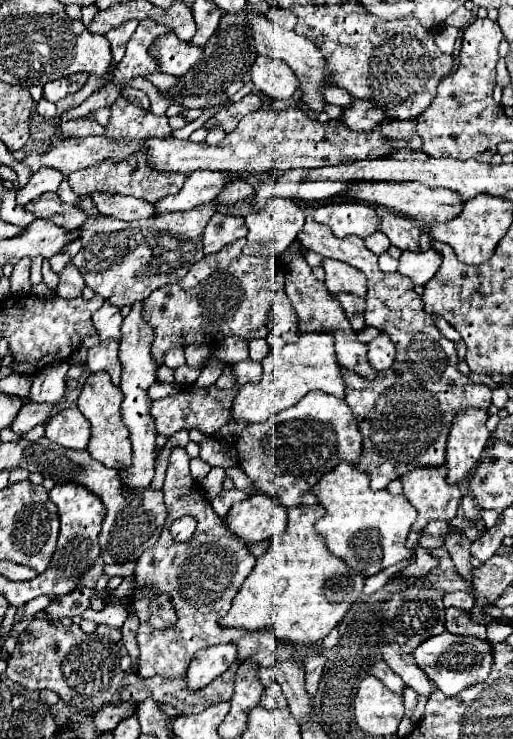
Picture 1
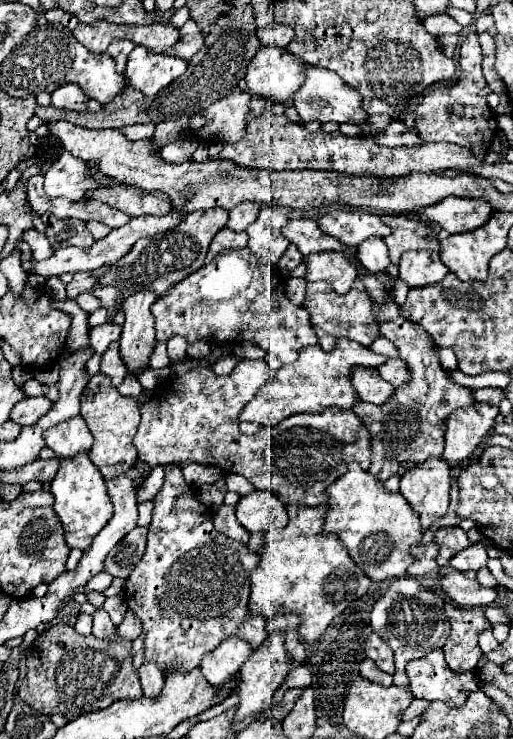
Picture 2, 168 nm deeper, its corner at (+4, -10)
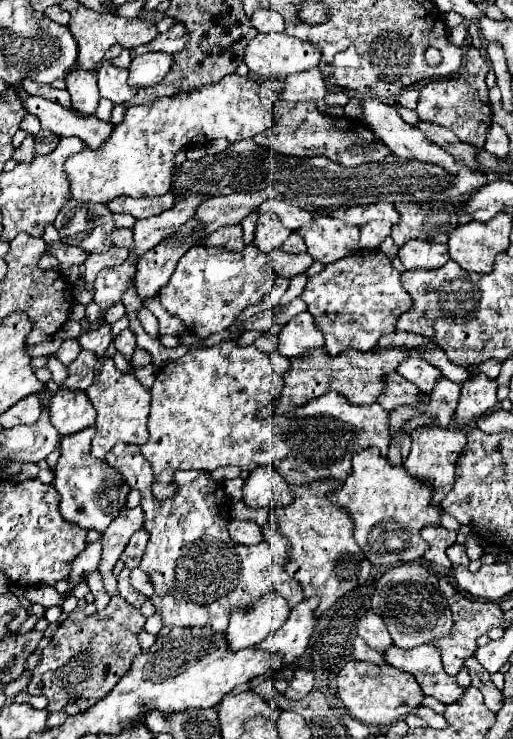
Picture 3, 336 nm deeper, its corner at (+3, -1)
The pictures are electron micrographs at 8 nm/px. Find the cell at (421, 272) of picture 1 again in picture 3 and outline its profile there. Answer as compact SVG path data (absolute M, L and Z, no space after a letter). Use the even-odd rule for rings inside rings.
M408 241L398 251L398 259L406 269L438 269L446 265L448 245L438 245L430 241Z

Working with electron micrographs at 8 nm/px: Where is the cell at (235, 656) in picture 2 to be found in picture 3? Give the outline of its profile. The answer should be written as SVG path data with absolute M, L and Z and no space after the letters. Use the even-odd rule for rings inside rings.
M266 593L260 603L248 611L238 611L230 617L226 629L226 645L230 651L240 651L262 643L288 619L288 603L278 593Z

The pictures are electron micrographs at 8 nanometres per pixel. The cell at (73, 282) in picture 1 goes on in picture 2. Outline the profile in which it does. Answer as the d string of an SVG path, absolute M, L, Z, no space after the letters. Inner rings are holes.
M109 264L107 266L101 266L95 272L77 272L73 276L73 280L67 284L67 300L75 300L79 294L89 292L107 270L109 270Z

